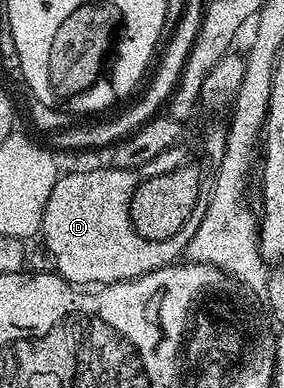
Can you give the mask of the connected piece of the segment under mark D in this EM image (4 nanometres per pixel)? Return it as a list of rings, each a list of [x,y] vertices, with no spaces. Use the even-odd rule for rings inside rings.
[[[104,169],[77,170],[74,174],[62,173],[57,179],[55,188],[51,188],[51,196],[47,200],[41,221],[40,237],[55,256],[58,265],[56,273],[81,288],[100,288],[116,282],[126,282],[147,272],[155,272],[164,266],[172,266],[178,261],[174,254],[165,254],[165,246],[169,246],[169,238],[147,240],[139,236],[139,232],[135,232],[129,215],[129,205],[133,193],[137,191],[138,175],[132,170]]]

